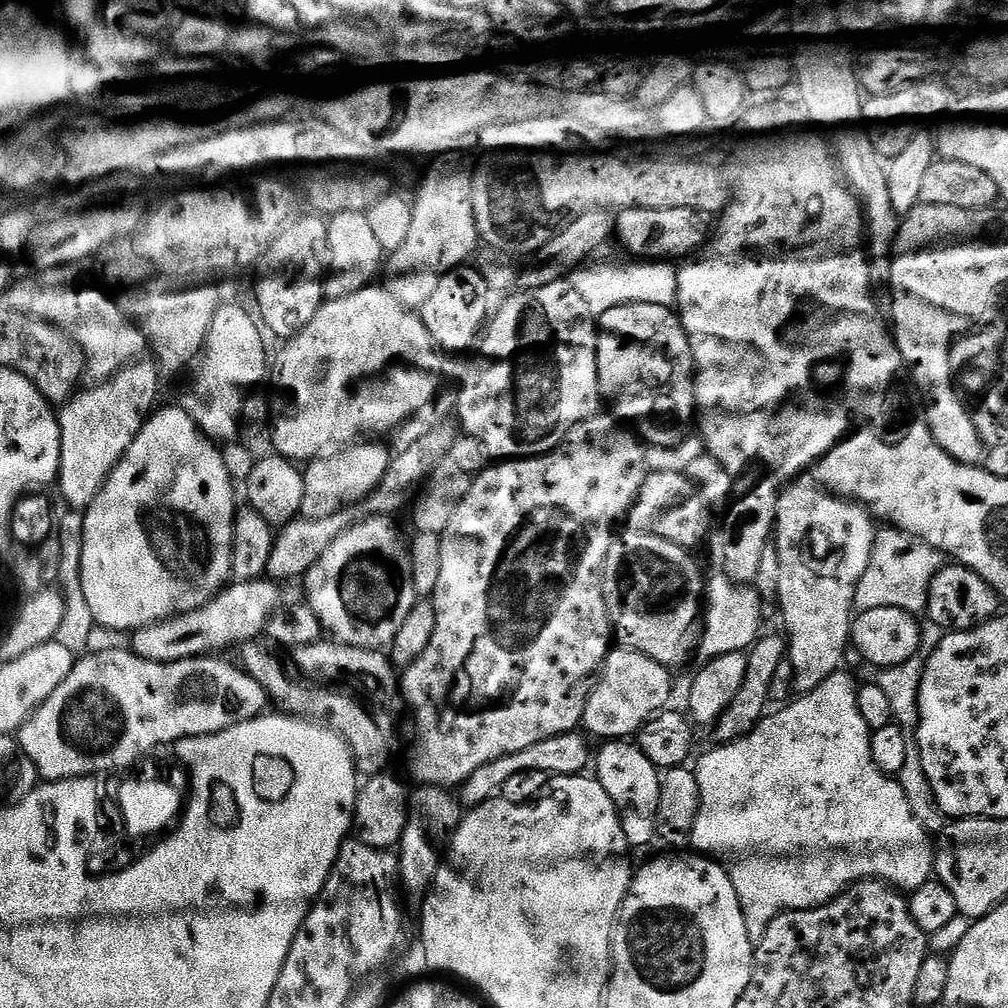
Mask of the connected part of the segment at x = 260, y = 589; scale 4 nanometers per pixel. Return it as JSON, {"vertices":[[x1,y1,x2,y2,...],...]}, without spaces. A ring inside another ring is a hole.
{"vertices":[[267,578,229,583,224,591,198,610,137,628,130,636,130,650,143,660,169,664,175,660,190,660,194,656,220,654,231,644,243,646,265,635,269,618,282,604,280,588,279,583]]}

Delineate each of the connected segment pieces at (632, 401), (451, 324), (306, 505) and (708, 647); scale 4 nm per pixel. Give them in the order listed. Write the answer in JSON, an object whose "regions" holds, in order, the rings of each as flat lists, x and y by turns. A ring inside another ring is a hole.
{"regions":[[[623,304,602,313,596,357,600,394,617,421,631,425,648,446,672,448,683,442,688,427,697,419,696,363,686,330,672,308]],[[461,266,453,272,447,272,438,282,434,294,430,294,430,299,418,312,432,343,444,354,464,352,472,343,473,347,490,316,490,310,488,312,490,293,488,284,484,281,483,271,479,267,468,267]],[[353,442,321,454,303,469,304,493,300,507,303,519,330,518,330,514,338,514,338,510,360,504,379,486,388,469,390,452,380,444,360,443]],[[717,574,707,581,704,589,704,607,702,609,702,648,705,657,748,652,752,645,760,639,764,624,765,601,752,586,737,586,729,576]]]}

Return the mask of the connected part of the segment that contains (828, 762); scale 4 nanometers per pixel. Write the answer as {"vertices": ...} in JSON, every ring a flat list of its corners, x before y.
{"vertices":[[847,670,836,672,830,678,826,678,826,682,818,686,818,690,797,695,791,703,779,709,781,712,774,713,773,711,765,715,763,720,756,723,754,730,750,730,750,734,728,743,717,743,701,758,700,765,695,765,694,771,700,791,700,809,698,818,694,822,690,844,696,847,693,849,697,853,709,858,724,856,720,858,727,867,728,877,734,882,734,890,738,890,738,902,746,918,746,930,753,942,759,942,766,934,770,922,774,922,774,918,778,918,783,912,801,912,811,908,821,908,824,904,829,904,831,900,836,899,841,892,862,880,873,878,883,880,891,884,893,888,911,894,918,886,933,879,936,866,933,837,922,826,922,822,918,822,918,818,914,816,914,810,910,808,910,801,906,799,899,779,880,772,873,762,870,750,872,732,866,726,866,718,862,718,862,710,858,706,856,697,857,691,858,684,852,681,852,676]]}

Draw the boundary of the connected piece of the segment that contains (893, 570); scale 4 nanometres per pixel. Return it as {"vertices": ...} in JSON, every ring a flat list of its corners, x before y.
{"vertices":[[881,527,876,534,872,565,861,578,856,591,856,608,860,612,879,608,901,608,913,614,923,613,928,607,928,591,945,564,945,557,940,551,926,542,898,528]]}

